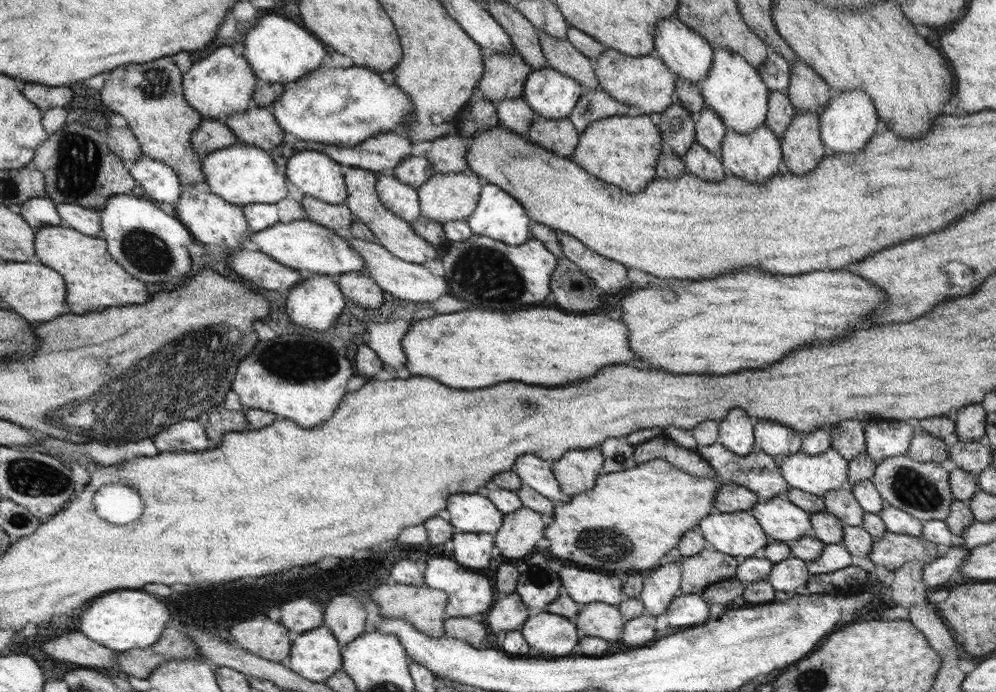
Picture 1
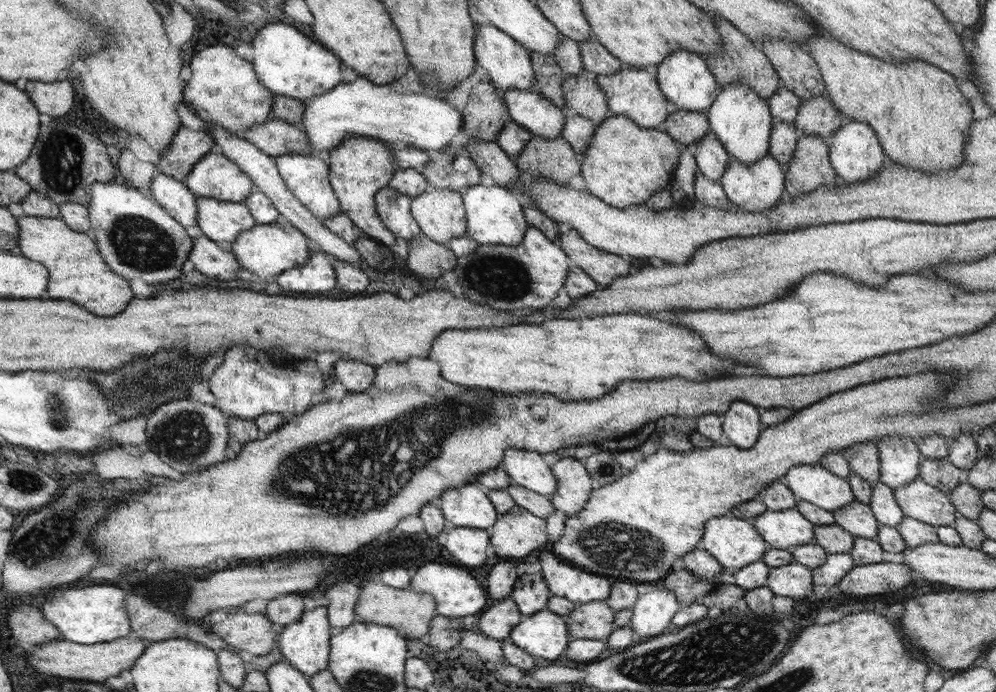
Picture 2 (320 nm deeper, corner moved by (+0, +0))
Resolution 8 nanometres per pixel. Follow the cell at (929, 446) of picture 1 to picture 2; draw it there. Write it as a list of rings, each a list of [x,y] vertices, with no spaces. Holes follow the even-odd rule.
[[[924,458],[920,463],[919,478],[924,480],[926,484],[930,484],[945,493],[954,490],[959,485],[959,475],[960,468],[947,462],[946,458]]]

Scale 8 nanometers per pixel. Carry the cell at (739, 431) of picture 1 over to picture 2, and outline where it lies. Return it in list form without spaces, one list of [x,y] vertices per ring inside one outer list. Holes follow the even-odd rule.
[[[734,402],[724,418],[724,432],[732,445],[738,448],[752,448],[764,430],[764,423],[760,420],[758,407],[748,402]]]

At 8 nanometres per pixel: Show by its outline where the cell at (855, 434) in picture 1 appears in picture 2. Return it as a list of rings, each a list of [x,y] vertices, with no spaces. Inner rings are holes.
[[[862,442],[843,450],[850,470],[871,484],[876,486],[880,480],[879,450],[874,442]]]

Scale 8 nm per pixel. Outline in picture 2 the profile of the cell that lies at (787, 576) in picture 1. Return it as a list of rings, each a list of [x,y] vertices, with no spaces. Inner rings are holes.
[[[792,562],[771,568],[767,578],[767,587],[776,596],[801,599],[812,592],[813,574],[811,568],[798,562]]]

